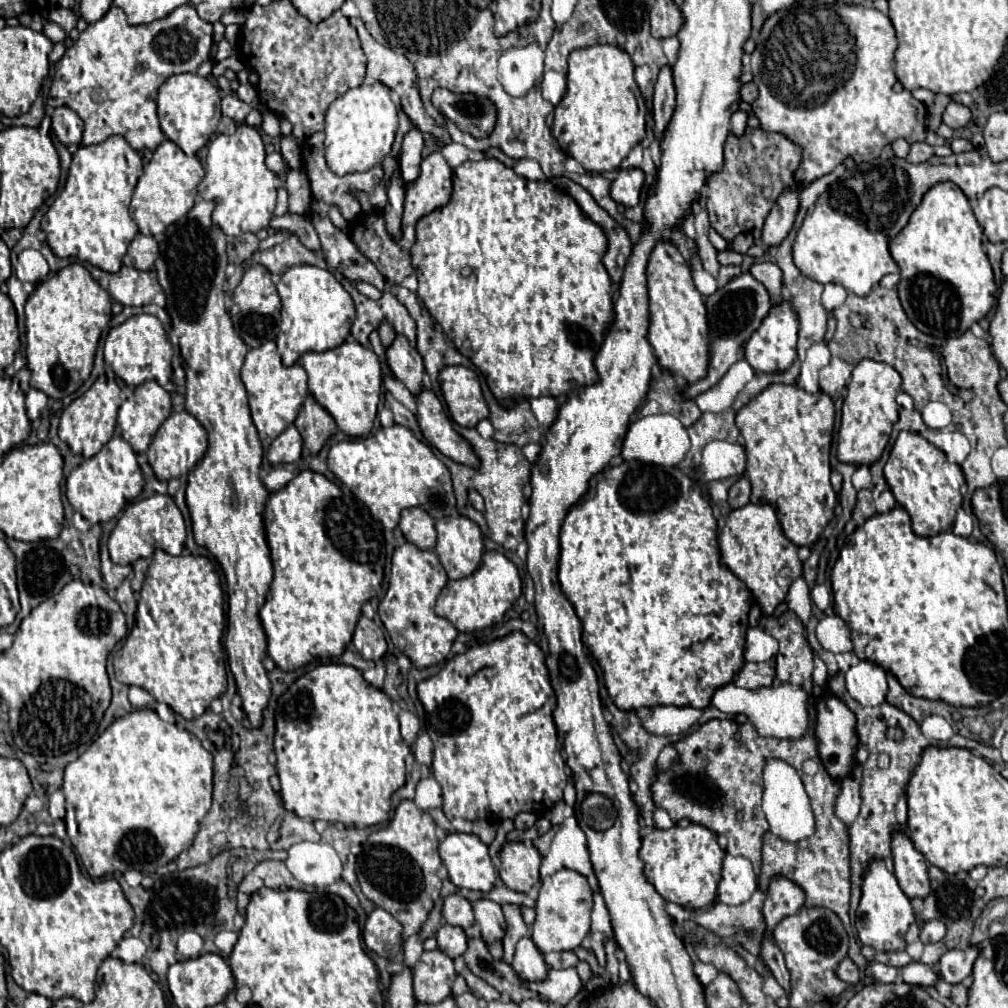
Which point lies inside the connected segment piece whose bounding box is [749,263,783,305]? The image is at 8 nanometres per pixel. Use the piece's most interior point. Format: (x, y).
(768, 273)

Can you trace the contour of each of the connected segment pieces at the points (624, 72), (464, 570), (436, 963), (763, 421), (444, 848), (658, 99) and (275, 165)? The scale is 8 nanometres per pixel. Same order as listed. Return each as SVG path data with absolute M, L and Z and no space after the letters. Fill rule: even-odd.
M593 45L585 49L575 49L569 55L569 71L567 71L567 93L561 103L555 107L553 121L553 137L557 139L561 151L581 163L585 171L613 171L619 169L621 161L629 155L629 151L643 141L645 137L645 119L639 115L637 105L637 83L633 79L635 67L625 51L615 45Z
M443 517L435 523L437 557L449 579L471 575L483 557L483 535L477 523L467 517Z
M439 949L423 951L419 963L413 967L413 993L419 1003L441 1003L451 995L451 985L457 973L453 959Z
M769 385L761 395L751 399L751 403L737 413L737 427L745 439L745 477L751 483L751 501L769 503L777 509L777 519L783 527L783 533L795 547L813 547L813 543L819 539L835 515L837 493L829 483L829 449L833 439L833 423L835 409L831 397L823 391L813 395L805 393L799 385Z
M449 833L439 845L439 855L455 887L483 893L495 887L497 871L489 859L487 845L483 845L477 835Z
M669 65L661 67L657 83L655 83L655 95L653 95L653 119L655 119L655 131L663 133L671 115L675 109L675 85L673 85L673 71Z
M275 151L275 153L267 155L267 167L269 167L269 169L271 169L279 179L283 179L283 177L285 177L285 173L287 173L285 161L283 161L283 157L281 157L281 153L279 153L279 151Z

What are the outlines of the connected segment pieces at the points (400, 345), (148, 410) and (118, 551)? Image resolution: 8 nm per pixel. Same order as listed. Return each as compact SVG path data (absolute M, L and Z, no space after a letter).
M397 335L393 345L387 349L387 363L393 375L411 391L411 395L419 395L419 391L423 391L423 359L417 349L409 347L409 341L403 335Z
M155 381L139 385L121 409L119 431L135 453L145 453L161 423L171 415L171 395Z
M151 495L143 501L133 501L123 511L121 519L117 521L111 537L109 537L109 553L111 559L119 565L131 565L141 557L153 557L155 549L163 549L171 555L179 555L185 547L187 527L185 519L175 505L173 497L169 495Z

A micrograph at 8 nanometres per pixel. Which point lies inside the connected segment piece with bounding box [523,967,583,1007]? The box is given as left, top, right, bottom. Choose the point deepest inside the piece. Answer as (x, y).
(561, 986)

